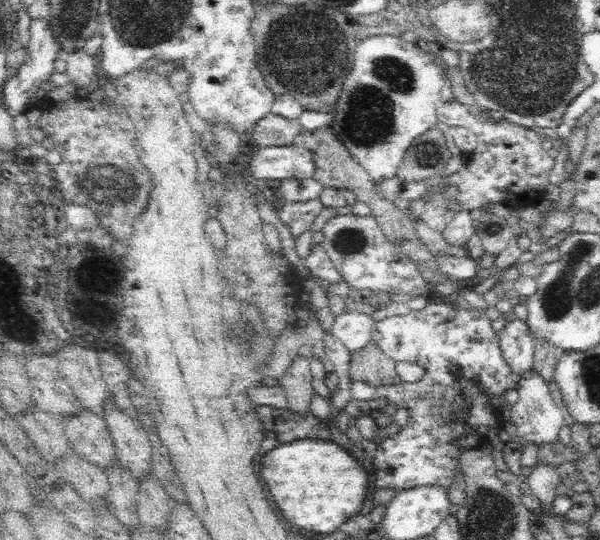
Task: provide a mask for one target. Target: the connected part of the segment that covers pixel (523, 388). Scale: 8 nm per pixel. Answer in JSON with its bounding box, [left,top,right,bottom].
[510,368,565,446]

